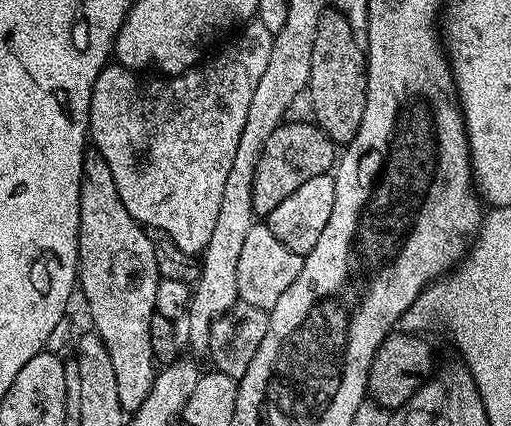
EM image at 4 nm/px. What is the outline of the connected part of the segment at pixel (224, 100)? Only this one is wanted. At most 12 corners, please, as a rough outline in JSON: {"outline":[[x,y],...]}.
{"outline":[[274,31],[147,83],[107,65],[88,135],[124,209],[201,256]]}

